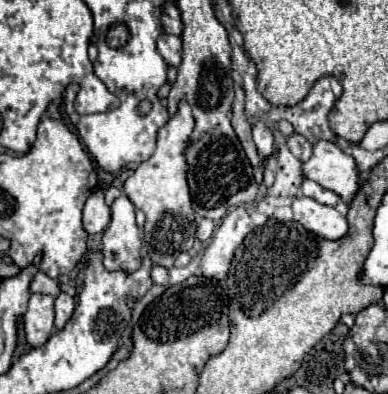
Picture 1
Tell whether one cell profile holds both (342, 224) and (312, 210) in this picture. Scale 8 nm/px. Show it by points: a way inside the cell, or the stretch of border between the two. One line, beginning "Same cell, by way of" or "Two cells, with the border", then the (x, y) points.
Same cell, by way of (327, 218)

